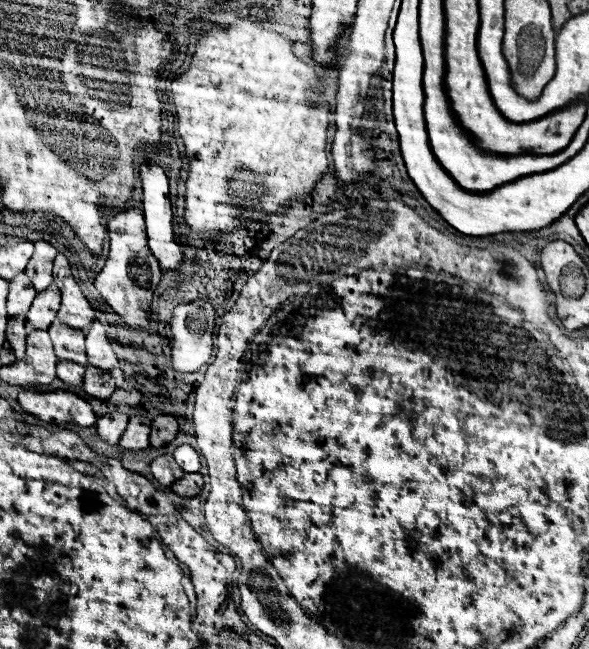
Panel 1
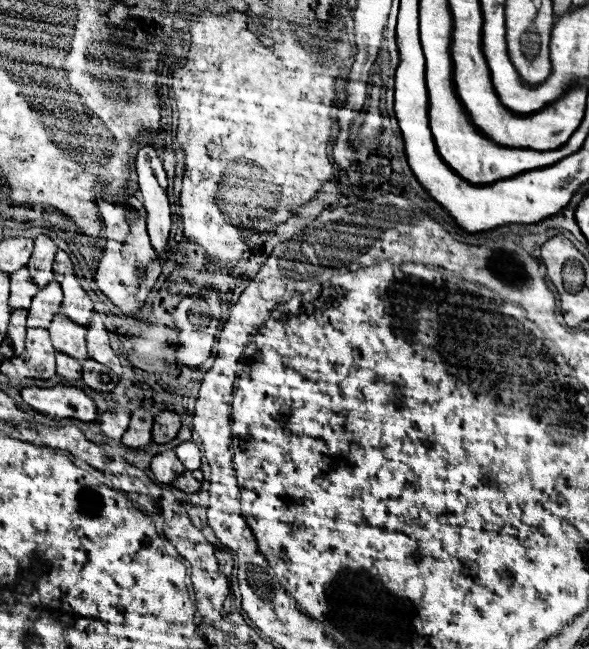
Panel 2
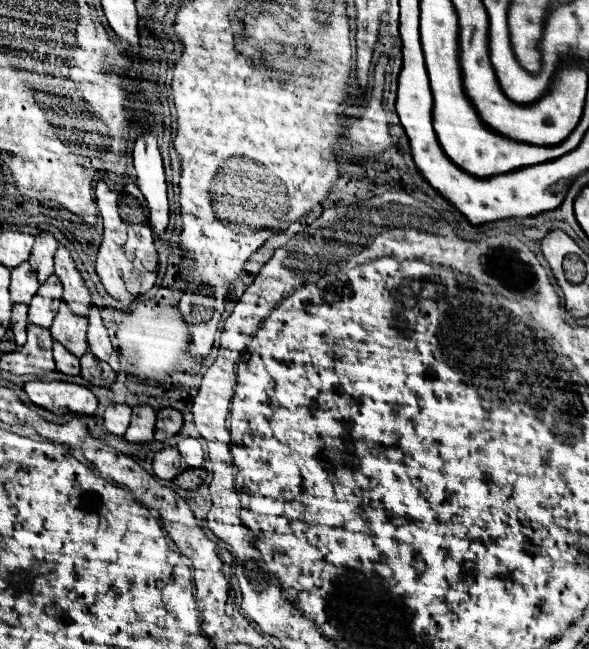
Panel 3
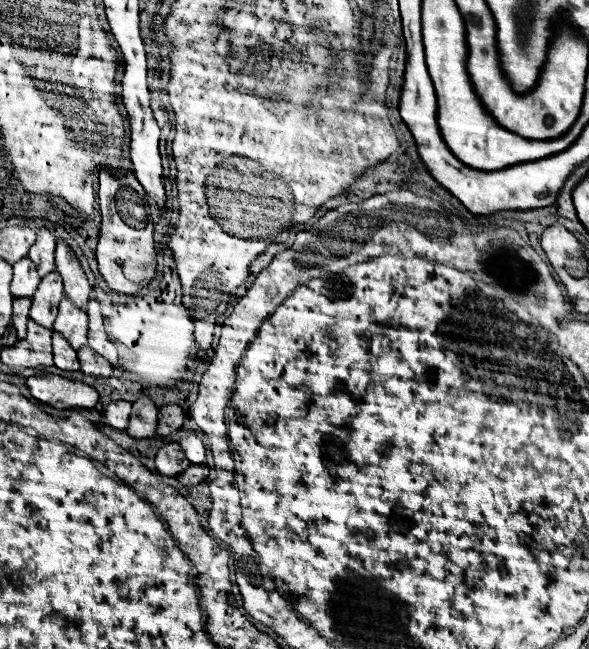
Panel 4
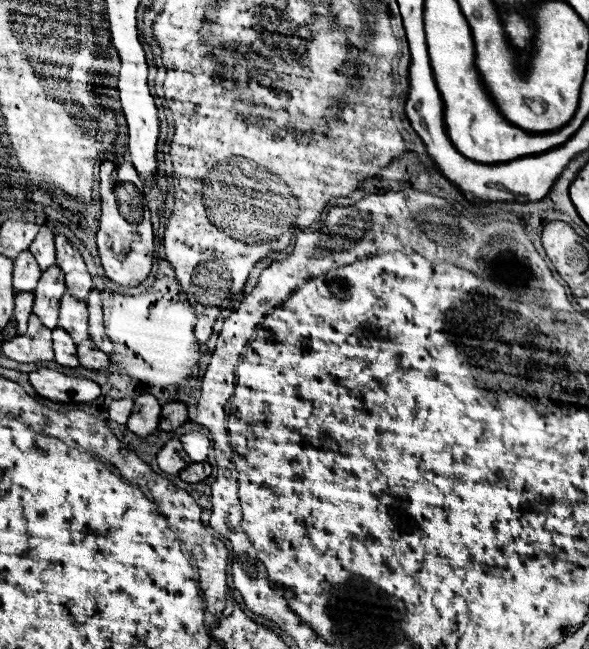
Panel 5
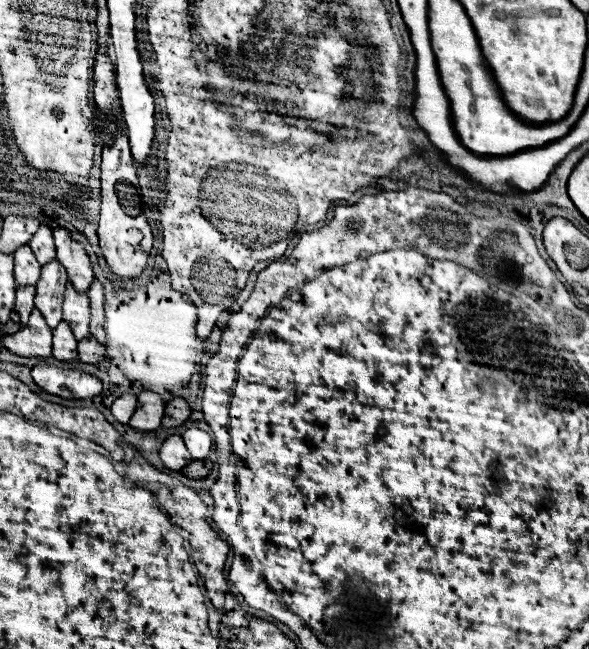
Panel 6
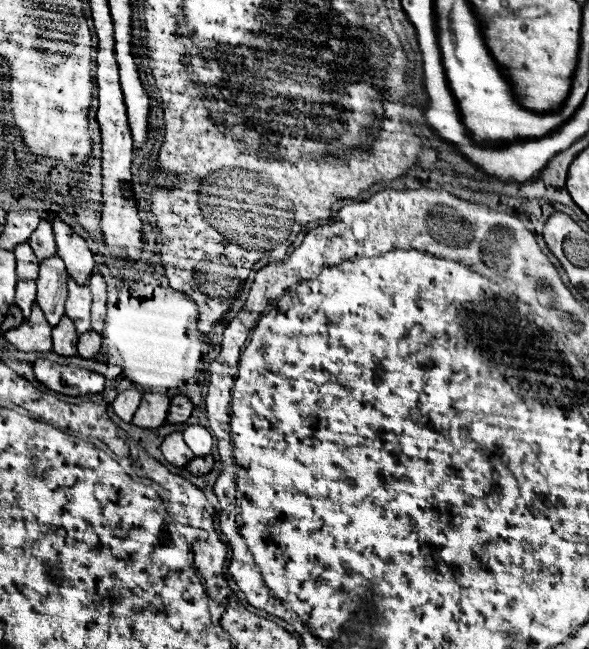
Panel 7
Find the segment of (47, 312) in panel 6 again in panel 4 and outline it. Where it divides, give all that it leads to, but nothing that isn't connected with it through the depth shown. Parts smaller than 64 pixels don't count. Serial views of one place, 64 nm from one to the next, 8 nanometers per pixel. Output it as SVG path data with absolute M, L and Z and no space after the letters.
M58 272L46 274L40 280L38 290L32 296L30 318L36 320L38 324L42 324L44 328L52 328L62 296L64 296L64 292L62 292L62 276Z

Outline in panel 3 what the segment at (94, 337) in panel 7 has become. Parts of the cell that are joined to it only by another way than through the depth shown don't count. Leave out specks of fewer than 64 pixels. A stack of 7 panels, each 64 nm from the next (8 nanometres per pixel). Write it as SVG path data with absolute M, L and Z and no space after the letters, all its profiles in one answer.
M86 352L80 358L80 364L82 364L82 376L92 384L110 386L112 382L116 382L116 372L106 362L98 360L92 352Z

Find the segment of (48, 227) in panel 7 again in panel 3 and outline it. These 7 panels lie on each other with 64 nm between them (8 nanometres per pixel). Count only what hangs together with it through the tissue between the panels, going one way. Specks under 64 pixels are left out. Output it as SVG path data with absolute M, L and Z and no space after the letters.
M50 232L36 234L36 244L30 254L30 264L34 266L34 272L40 282L50 278L54 274L54 254L58 248L58 240Z

